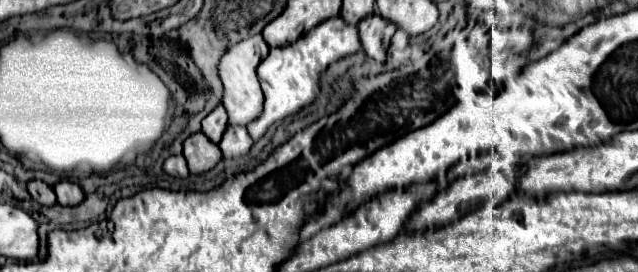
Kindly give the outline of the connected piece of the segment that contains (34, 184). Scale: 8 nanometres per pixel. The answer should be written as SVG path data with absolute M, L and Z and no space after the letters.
M29 181L29 183L27 183L27 189L29 189L31 197L33 197L39 205L51 207L51 205L57 203L57 197L55 197L53 189L51 189L47 183L43 183L43 181Z

